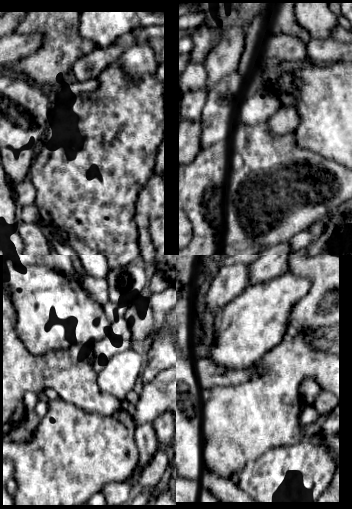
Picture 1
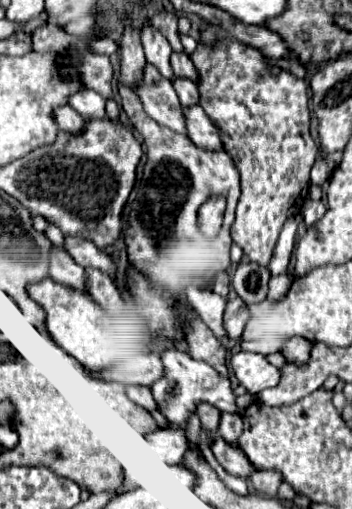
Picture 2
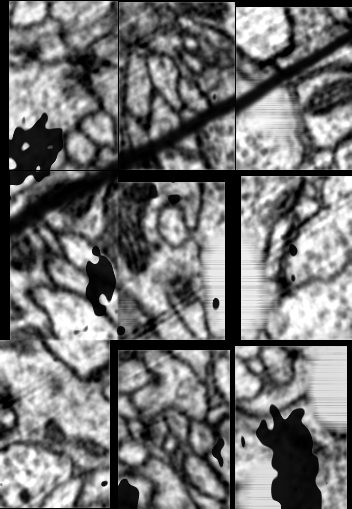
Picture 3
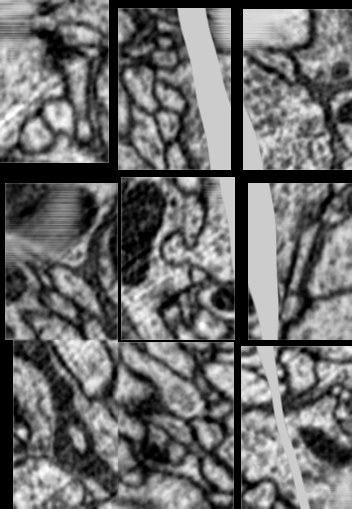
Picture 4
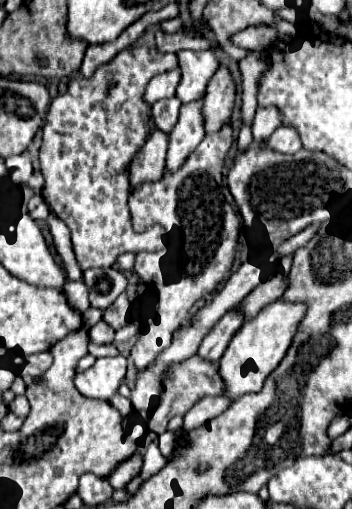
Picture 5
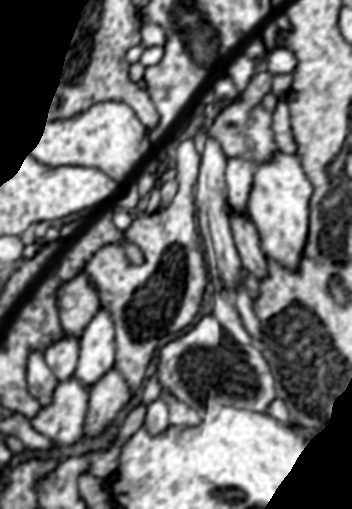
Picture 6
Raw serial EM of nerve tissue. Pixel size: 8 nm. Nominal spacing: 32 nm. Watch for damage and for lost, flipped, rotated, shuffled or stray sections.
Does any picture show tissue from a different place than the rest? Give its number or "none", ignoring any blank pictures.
none

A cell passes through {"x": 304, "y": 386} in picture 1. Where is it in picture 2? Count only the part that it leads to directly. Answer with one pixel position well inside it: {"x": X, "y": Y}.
{"x": 5, "y": 410}

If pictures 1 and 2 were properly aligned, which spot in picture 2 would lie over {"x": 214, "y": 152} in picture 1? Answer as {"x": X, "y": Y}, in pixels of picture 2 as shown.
{"x": 167, "y": 133}

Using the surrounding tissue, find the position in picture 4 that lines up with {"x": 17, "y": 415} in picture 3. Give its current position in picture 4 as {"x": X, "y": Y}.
{"x": 29, "y": 428}

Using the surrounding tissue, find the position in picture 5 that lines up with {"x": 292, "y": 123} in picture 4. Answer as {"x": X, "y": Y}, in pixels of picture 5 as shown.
{"x": 83, "y": 119}

